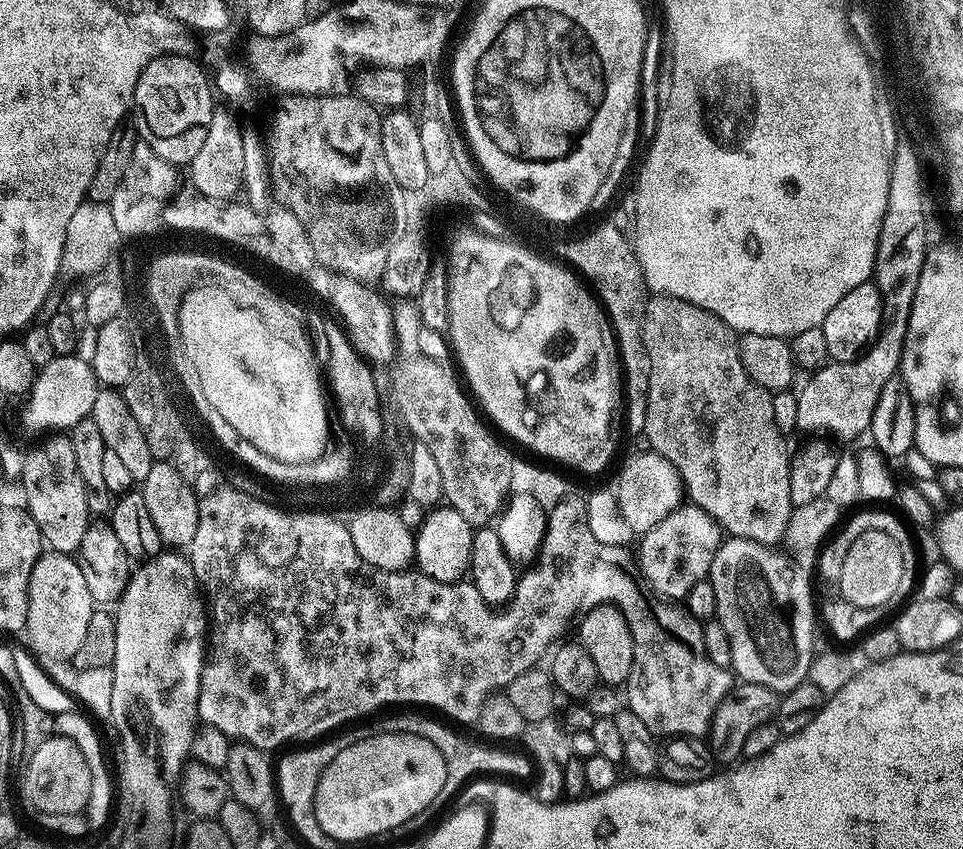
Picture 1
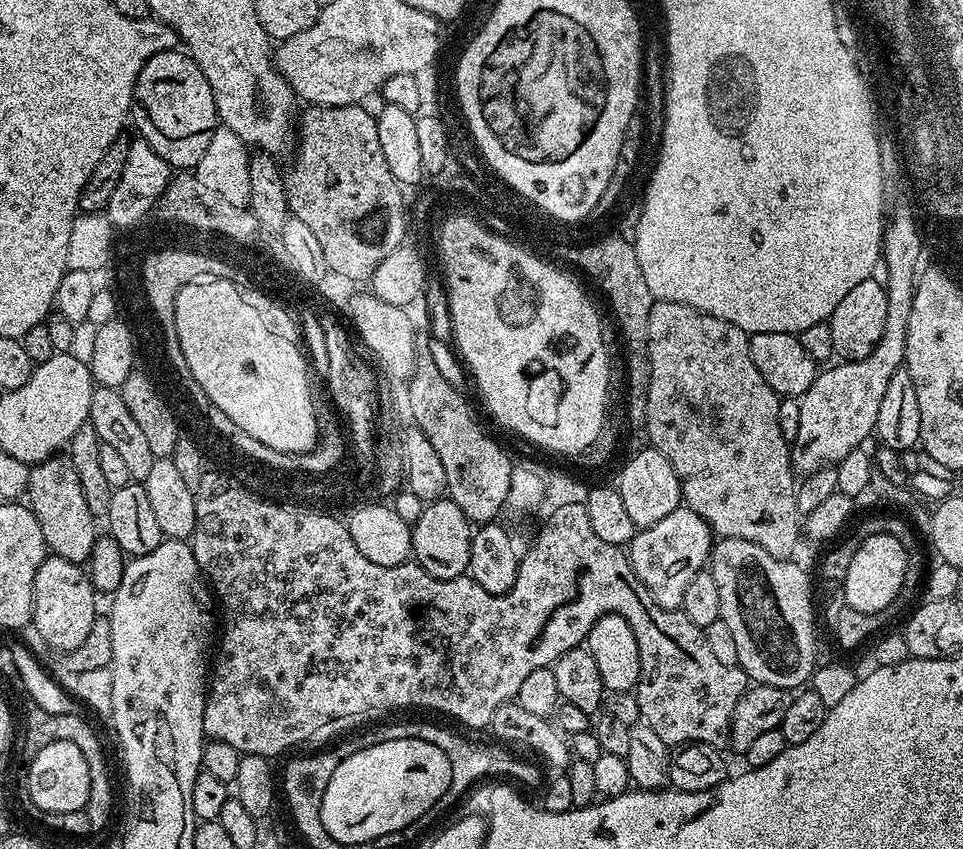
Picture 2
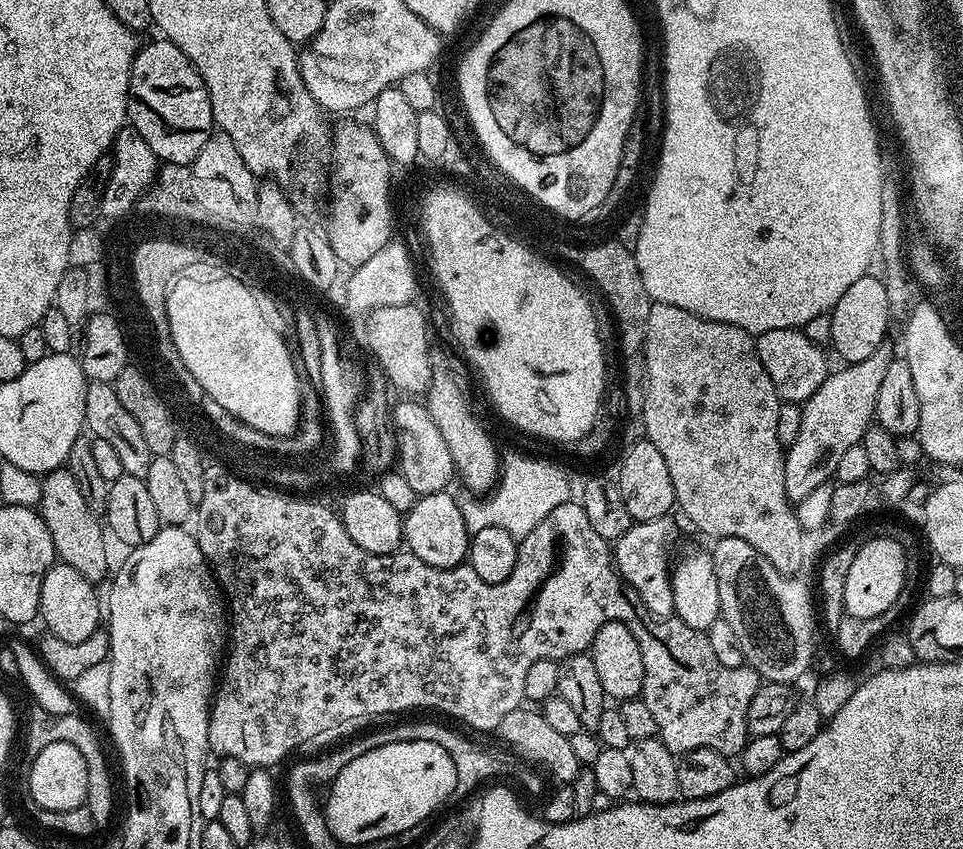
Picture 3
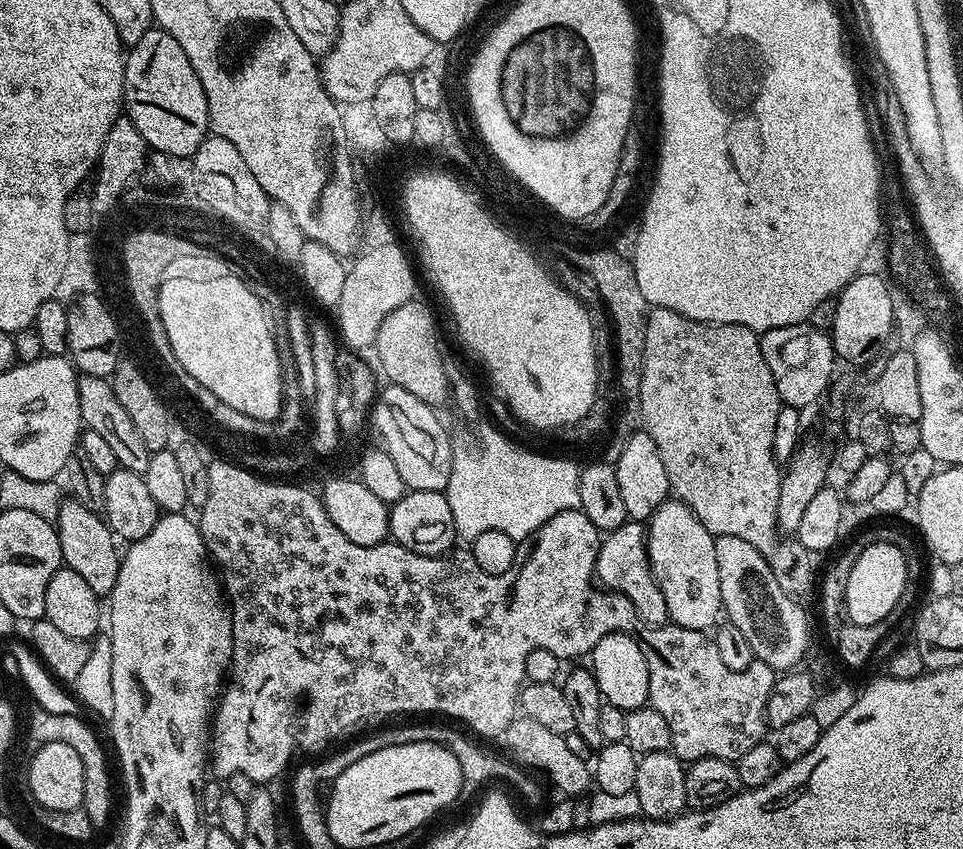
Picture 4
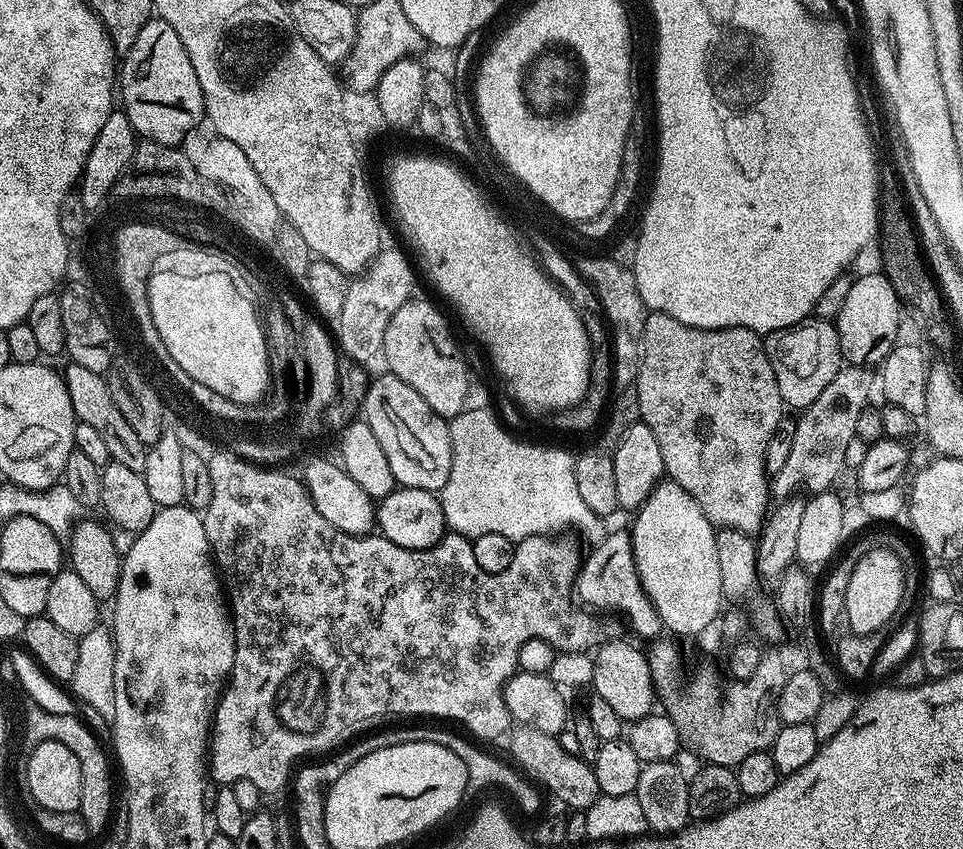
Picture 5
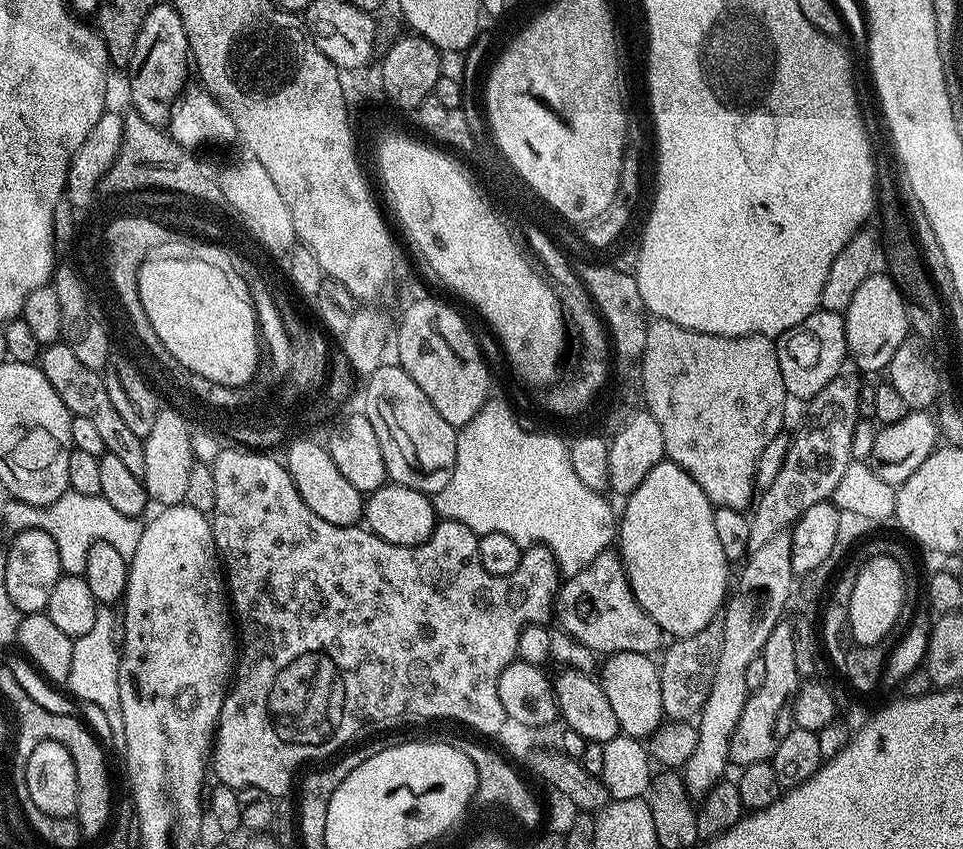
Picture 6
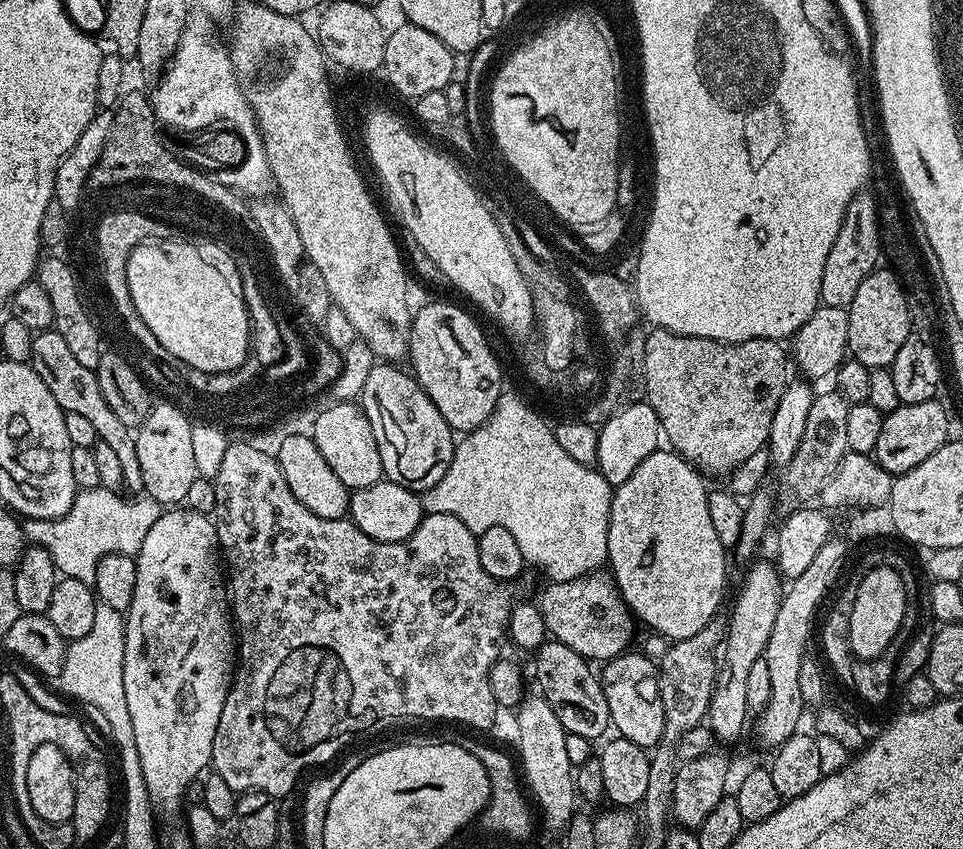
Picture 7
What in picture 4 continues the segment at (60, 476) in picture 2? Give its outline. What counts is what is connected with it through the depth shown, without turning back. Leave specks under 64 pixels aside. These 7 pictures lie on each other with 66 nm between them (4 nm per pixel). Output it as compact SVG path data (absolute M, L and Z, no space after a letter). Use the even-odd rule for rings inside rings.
M64 498L61 499L54 523L58 542L62 546L62 561L66 567L82 574L86 586L94 590L96 597L111 597L114 586L118 582L121 557L118 552L116 556L117 541L103 515L86 510L86 506L82 506L82 502L78 502L75 498Z

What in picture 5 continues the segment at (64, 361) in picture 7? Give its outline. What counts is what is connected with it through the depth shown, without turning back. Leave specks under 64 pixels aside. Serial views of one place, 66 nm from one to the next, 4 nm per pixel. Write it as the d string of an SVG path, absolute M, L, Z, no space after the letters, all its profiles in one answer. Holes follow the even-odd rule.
M65 363L62 375L66 382L66 390L70 394L70 406L74 406L74 414L79 423L91 426L106 441L106 450L110 450L112 459L122 462L122 466L130 466L130 470L143 473L148 457L148 448L134 434L134 429L126 423L126 418L114 406L114 398L110 398L108 381L101 373L86 370L86 366Z

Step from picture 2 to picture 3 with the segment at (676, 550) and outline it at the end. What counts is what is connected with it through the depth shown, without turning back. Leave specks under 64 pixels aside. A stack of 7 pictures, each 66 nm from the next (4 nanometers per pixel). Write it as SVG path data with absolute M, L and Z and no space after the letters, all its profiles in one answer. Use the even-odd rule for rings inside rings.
M671 519L642 520L634 522L622 538L614 541L614 563L616 571L634 590L638 590L638 598L648 606L650 614L655 616L671 616L674 609L672 593L672 572L668 568L668 543L672 540Z

